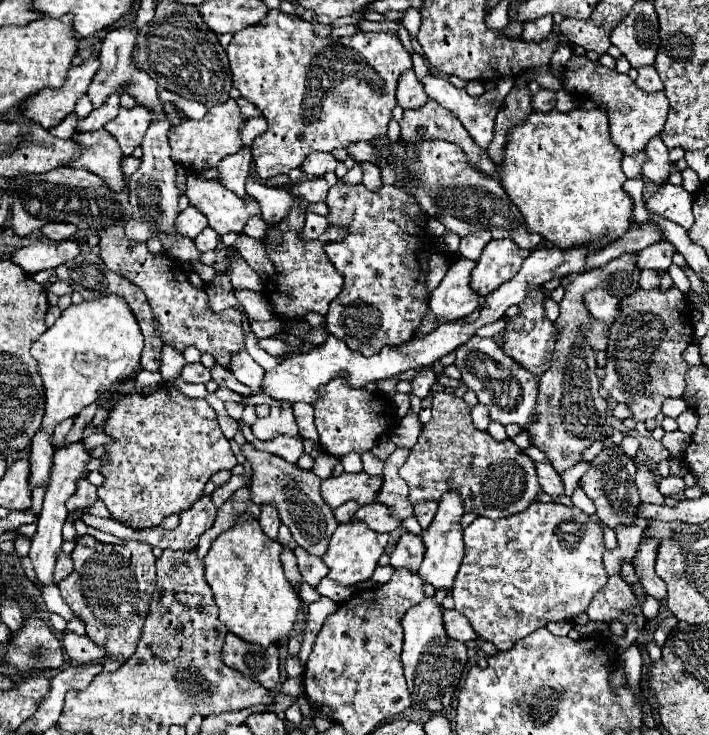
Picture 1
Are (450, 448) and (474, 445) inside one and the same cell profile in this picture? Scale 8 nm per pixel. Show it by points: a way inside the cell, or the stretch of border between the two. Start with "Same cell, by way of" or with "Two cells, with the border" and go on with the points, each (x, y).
Same cell, by way of (462, 452)

